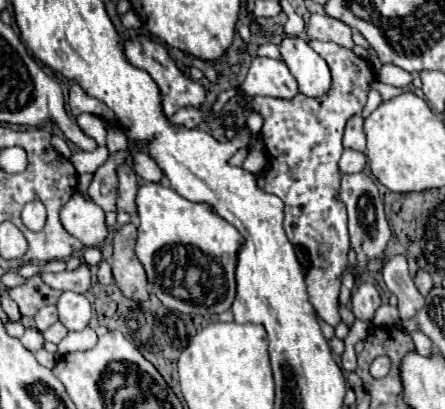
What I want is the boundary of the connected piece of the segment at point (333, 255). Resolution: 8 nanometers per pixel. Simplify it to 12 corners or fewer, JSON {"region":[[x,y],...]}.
{"region":[[322,41],[328,95],[252,99],[284,229],[306,247],[310,303],[340,321],[350,249],[338,199],[344,127],[376,75]]}

